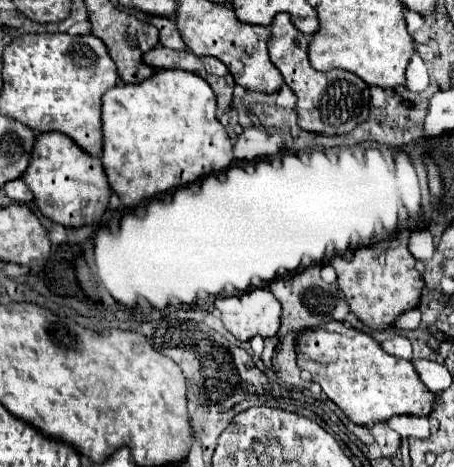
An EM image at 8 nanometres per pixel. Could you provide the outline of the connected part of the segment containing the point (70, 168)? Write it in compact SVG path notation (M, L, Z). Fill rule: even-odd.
M56 131L36 137L32 159L22 179L28 189L32 189L40 213L64 227L82 227L100 221L112 195L100 159L86 155L70 137Z

